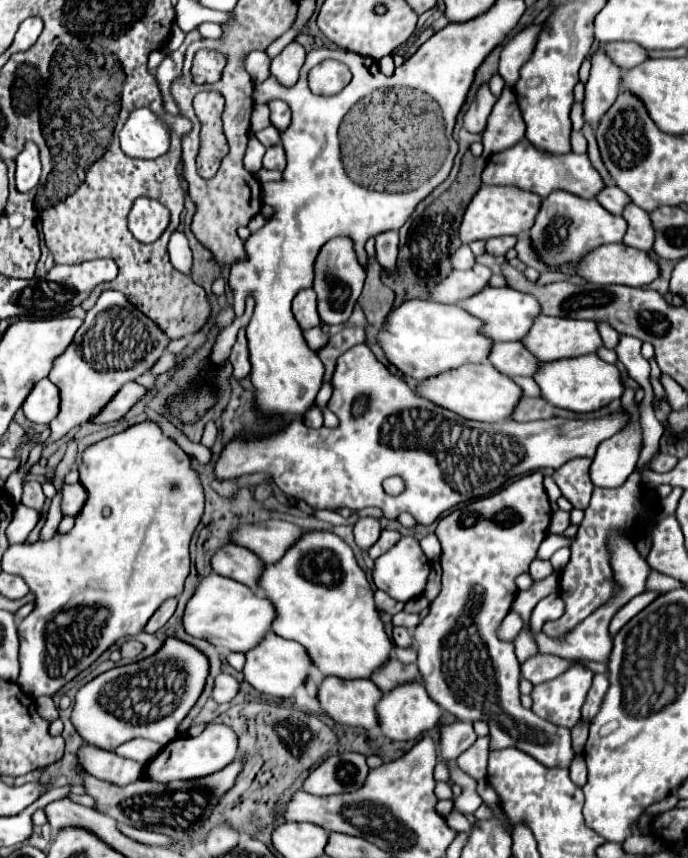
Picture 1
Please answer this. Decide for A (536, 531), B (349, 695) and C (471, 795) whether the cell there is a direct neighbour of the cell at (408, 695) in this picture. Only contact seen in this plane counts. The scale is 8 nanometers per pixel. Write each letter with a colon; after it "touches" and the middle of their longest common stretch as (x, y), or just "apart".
A: touches (430, 696)
B: touches (376, 711)
C: apart

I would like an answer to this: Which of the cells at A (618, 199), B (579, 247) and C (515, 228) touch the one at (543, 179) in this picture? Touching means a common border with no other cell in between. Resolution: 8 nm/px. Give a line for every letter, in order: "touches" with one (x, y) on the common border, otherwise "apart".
A: touches (598, 192)
B: touches (568, 192)
C: touches (516, 188)

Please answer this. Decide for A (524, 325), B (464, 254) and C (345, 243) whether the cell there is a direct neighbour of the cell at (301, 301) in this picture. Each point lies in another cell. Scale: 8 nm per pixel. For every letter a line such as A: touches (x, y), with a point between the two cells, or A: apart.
A: apart
B: apart
C: touches (316, 303)

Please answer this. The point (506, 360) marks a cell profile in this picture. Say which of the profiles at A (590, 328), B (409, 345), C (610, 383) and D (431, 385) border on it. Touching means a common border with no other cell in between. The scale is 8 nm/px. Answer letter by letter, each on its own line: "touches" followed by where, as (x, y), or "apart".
A: touches (529, 351)
B: touches (488, 352)
C: touches (536, 369)
D: touches (498, 370)

